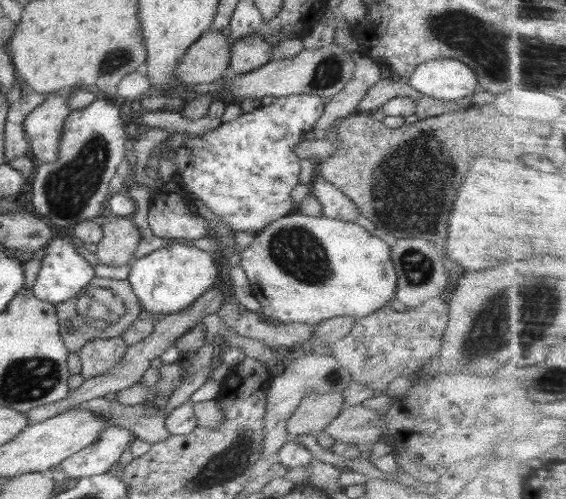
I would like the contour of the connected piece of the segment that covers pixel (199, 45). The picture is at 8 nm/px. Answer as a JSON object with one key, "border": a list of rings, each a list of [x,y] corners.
{"border":[[[211,29],[205,31],[181,57],[175,77],[188,85],[213,83],[224,78],[231,61],[228,36]]]}

